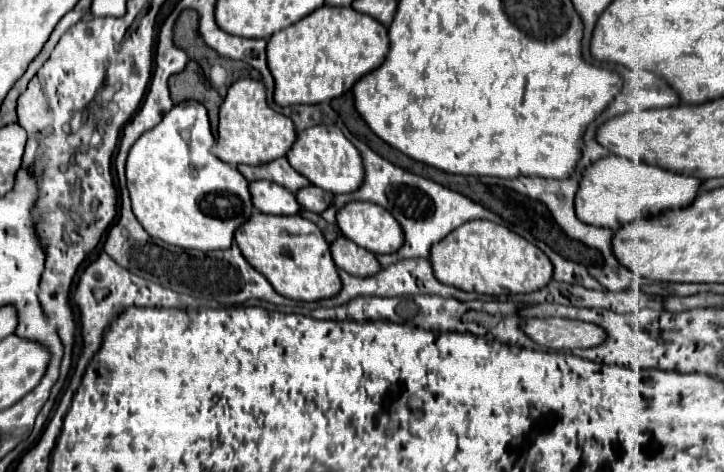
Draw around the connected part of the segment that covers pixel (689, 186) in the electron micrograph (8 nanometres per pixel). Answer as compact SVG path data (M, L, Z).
M608 155L598 163L590 165L580 181L576 193L576 215L582 223L594 227L606 227L618 231L640 217L656 217L668 209L684 209L694 203L700 193L702 181L690 175L678 175L662 167L648 163L634 163L616 155Z

